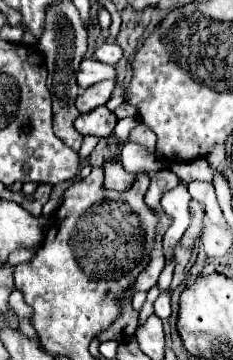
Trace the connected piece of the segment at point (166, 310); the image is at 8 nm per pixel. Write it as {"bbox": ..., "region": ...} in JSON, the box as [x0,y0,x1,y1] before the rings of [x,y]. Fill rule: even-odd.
{"bbox":[153,289,171,319],"region":[[[171,289],[163,291],[163,293],[157,297],[157,301],[153,303],[153,307],[155,307],[155,315],[157,315],[159,319],[167,319],[167,317],[171,315]]]}

